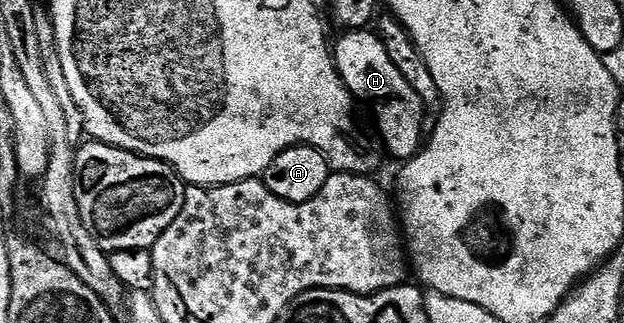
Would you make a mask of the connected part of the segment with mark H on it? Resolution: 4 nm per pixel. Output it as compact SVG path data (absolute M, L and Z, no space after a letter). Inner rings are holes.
M360 29L340 34L339 44L334 44L333 58L335 68L339 70L344 85L351 91L351 98L360 108L367 110L373 126L379 130L379 139L383 142L382 150L392 155L398 161L412 159L421 150L421 139L419 143L419 106L421 100L415 94L415 90L405 81L401 69L389 61L389 53L385 53L385 45L379 40L378 34L371 29Z

